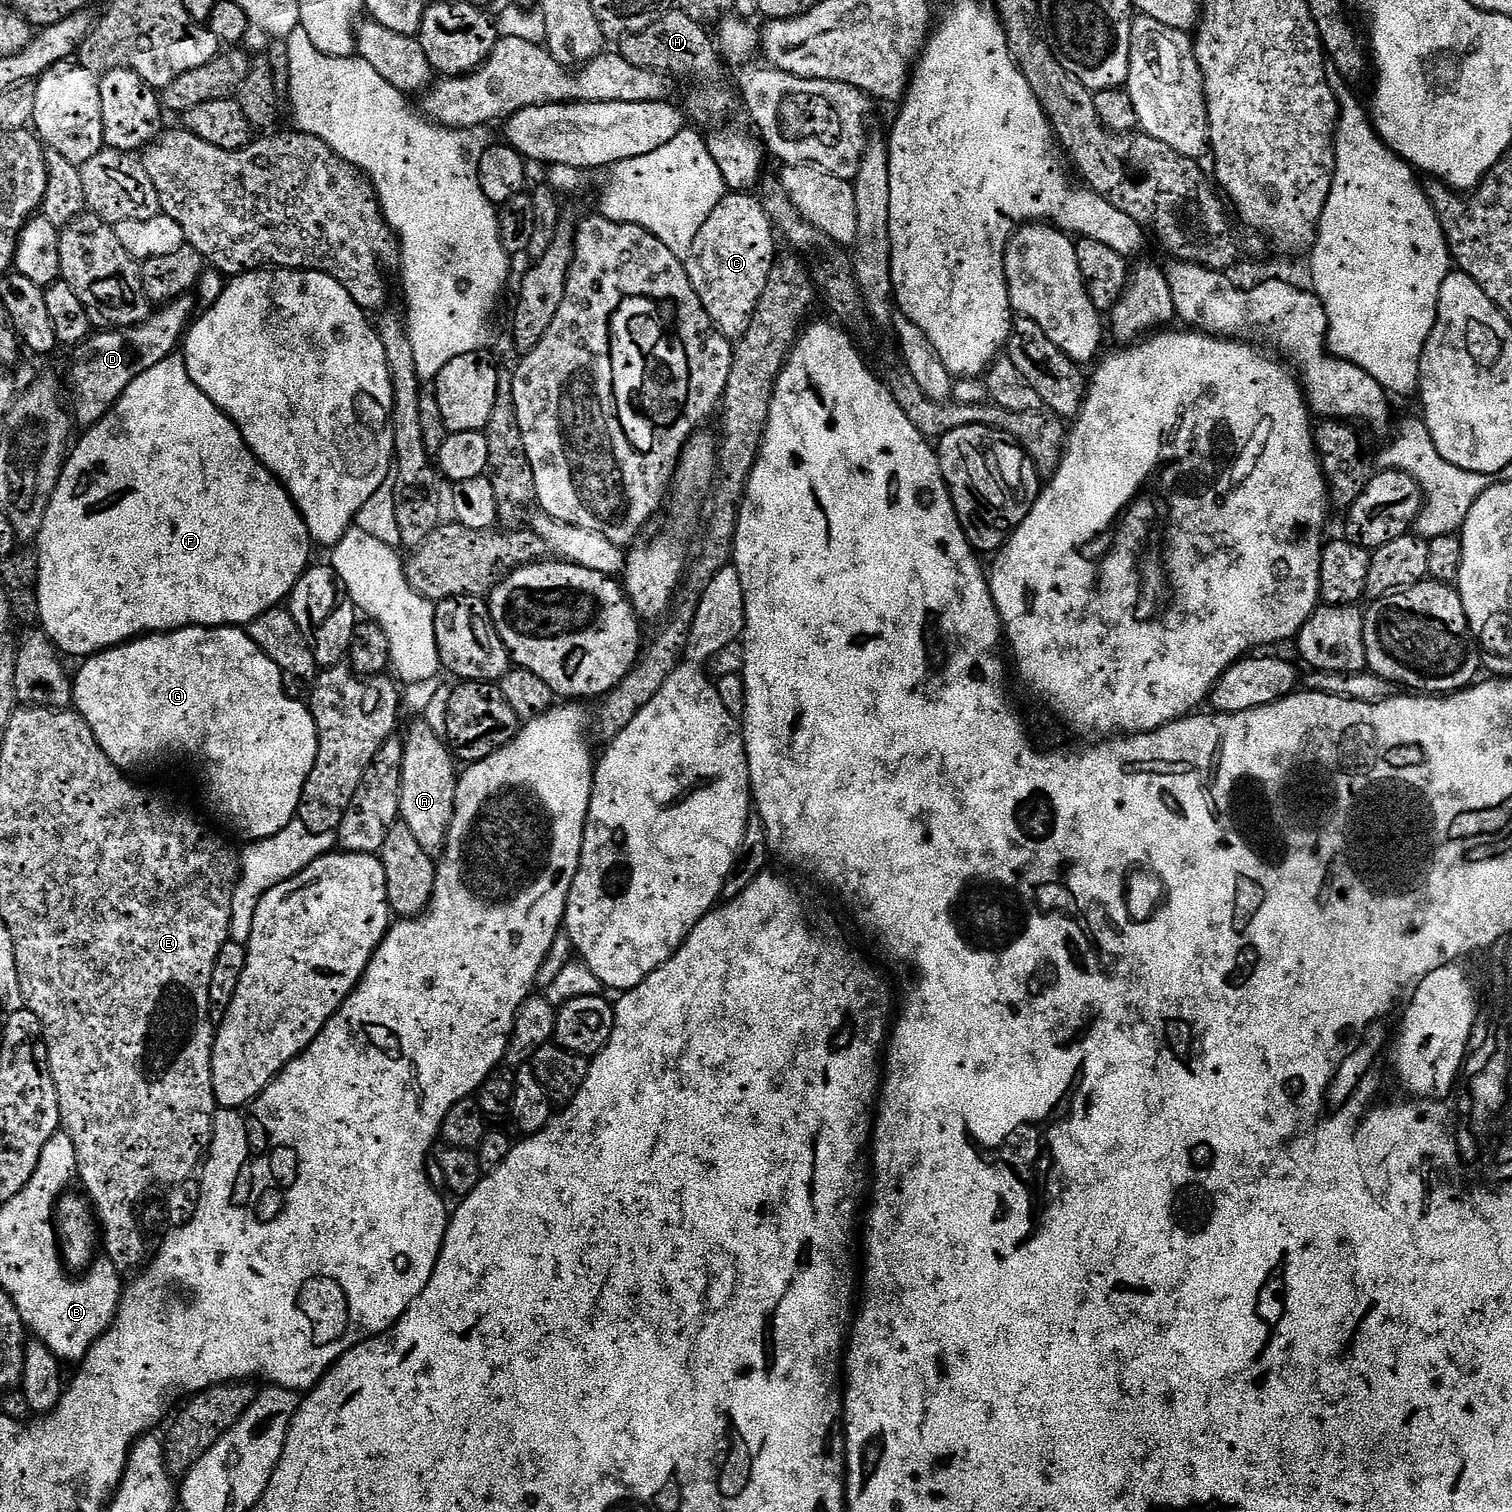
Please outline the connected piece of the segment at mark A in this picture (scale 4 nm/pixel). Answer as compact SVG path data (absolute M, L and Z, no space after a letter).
M420 726L417 732L406 736L404 743L404 772L400 775L400 820L410 826L414 838L422 842L422 846L433 858L439 857L449 843L449 829L452 826L452 816L456 813L456 782L458 779L457 761L454 753L434 730L427 726Z

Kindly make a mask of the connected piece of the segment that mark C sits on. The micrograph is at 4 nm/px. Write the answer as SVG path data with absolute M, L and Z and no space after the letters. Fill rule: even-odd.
M732 192L714 206L714 214L706 218L694 246L684 260L684 269L706 310L710 322L733 342L750 330L758 298L766 290L772 265L778 259L778 236L759 199L748 192Z

